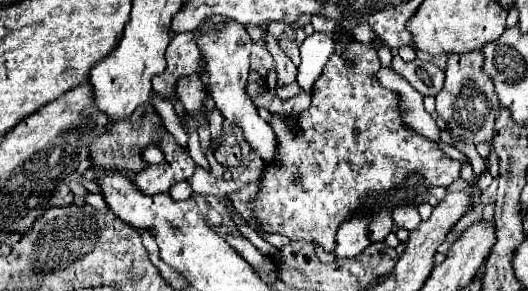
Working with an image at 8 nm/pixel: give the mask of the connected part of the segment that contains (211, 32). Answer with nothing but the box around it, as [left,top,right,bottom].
[196,21,276,163]

